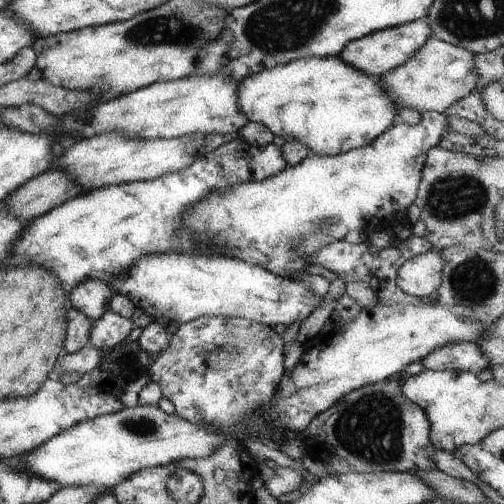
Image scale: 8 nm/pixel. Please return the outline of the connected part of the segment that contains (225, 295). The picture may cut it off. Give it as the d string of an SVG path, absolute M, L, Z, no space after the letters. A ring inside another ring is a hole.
M184 252L142 256L138 262L132 264L132 268L116 276L108 286L113 294L126 296L135 308L152 317L153 321L164 327L170 336L176 333L180 325L196 320L200 316L240 317L272 328L277 324L288 327L292 322L302 322L308 318L313 310L321 306L323 300L306 282L277 276L262 266L250 265L238 258L227 256L208 258L201 254L184 254Z

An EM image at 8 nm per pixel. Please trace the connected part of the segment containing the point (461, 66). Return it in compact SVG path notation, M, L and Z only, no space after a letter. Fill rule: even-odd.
M430 38L410 60L381 78L382 88L399 109L413 108L420 114L425 111L443 114L448 106L475 91L478 82L476 56L460 46Z

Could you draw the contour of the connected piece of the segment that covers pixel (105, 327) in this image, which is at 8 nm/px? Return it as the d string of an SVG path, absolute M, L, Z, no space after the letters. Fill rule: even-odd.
M108 310L101 318L93 321L89 345L100 352L114 349L118 344L128 341L135 327L132 319Z

